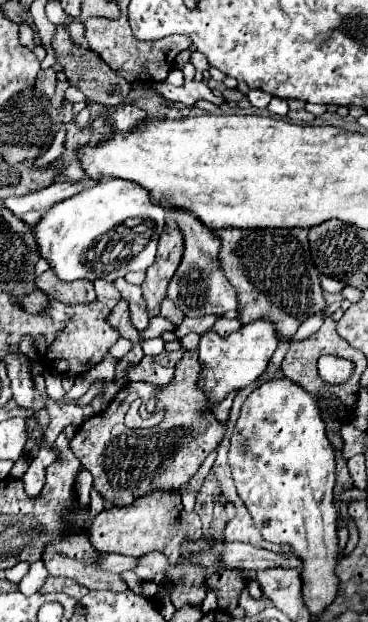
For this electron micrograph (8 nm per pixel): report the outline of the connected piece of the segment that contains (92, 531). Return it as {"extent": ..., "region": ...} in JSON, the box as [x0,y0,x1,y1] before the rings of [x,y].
{"extent":[87,492,203,565],"region":[[[153,492],[151,496],[135,500],[131,506],[113,506],[97,514],[87,526],[89,542],[101,554],[123,554],[141,558],[149,552],[161,552],[169,558],[171,565],[176,565],[181,557],[183,540],[199,540],[203,536],[199,514],[187,514],[177,492]]]}

